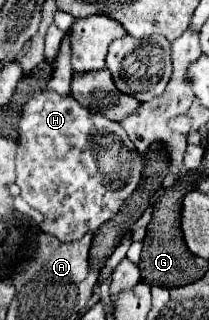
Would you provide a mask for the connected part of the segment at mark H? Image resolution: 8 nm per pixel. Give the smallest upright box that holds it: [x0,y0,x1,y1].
[16,90,144,242]

